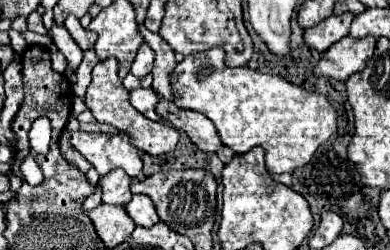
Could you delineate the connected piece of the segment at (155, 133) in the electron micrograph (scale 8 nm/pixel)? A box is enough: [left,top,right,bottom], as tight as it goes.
[85,57,179,157]

